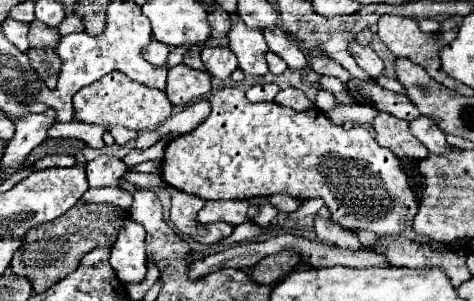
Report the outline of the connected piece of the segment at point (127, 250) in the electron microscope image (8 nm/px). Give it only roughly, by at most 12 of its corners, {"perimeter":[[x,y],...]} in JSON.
{"perimeter":[[125,220],[111,266],[125,284],[147,276],[145,228]]}

